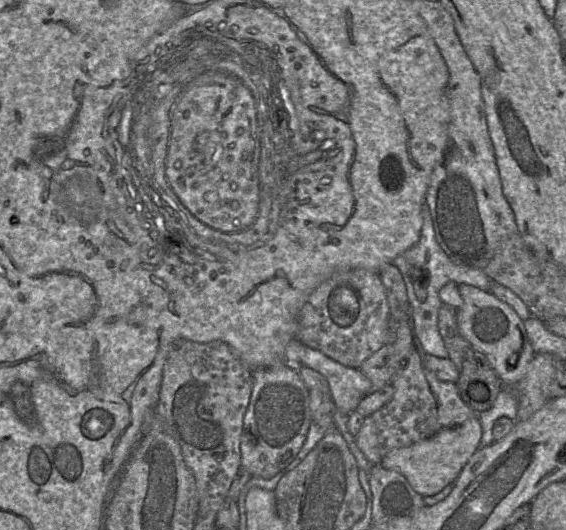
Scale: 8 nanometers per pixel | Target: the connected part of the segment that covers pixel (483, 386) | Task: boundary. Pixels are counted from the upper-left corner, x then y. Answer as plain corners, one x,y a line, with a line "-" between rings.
473,348
468,349
459,371
455,384
465,404
477,414
490,409
504,384
485,354

